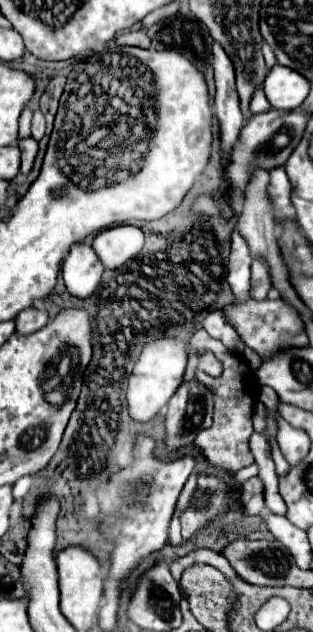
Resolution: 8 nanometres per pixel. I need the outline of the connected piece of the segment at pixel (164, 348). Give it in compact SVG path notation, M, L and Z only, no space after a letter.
M161 335L153 337L145 343L133 373L129 375L129 389L127 389L127 403L129 403L129 413L137 421L149 421L153 419L161 407L167 405L171 395L177 391L177 387L183 383L183 373L187 367L187 343L183 343L177 337Z

